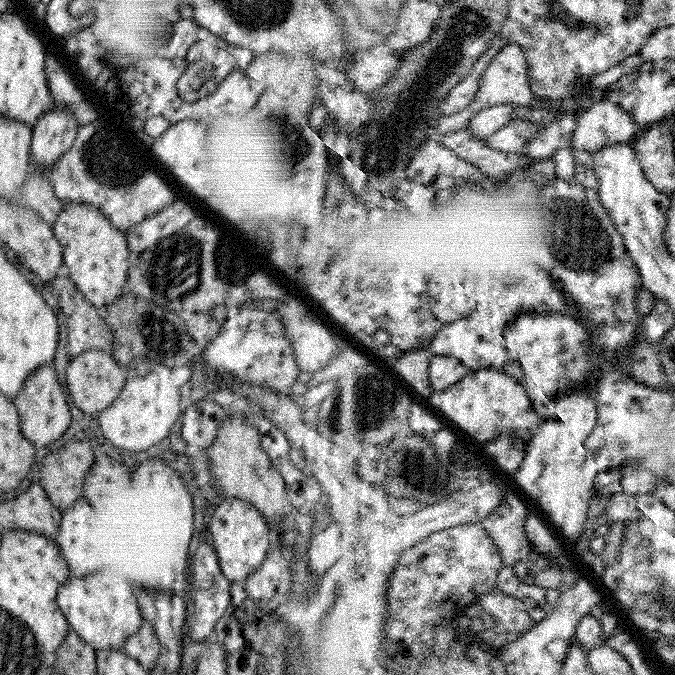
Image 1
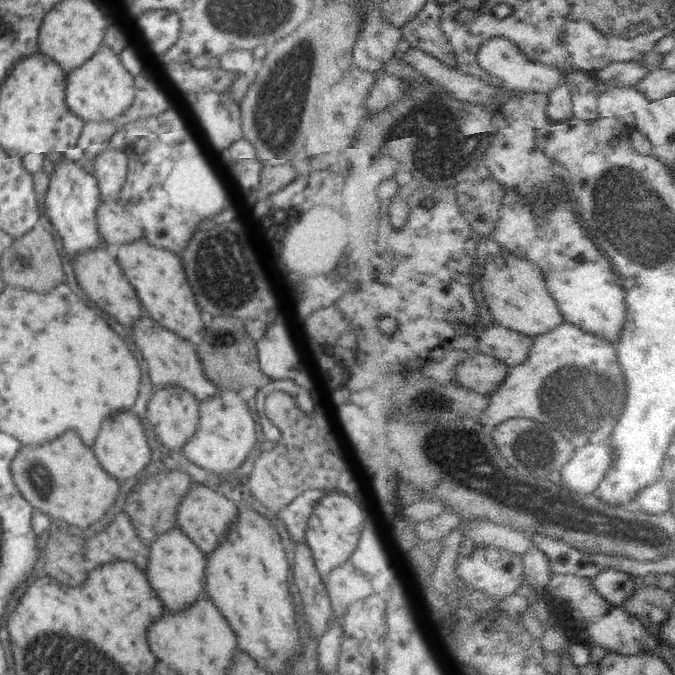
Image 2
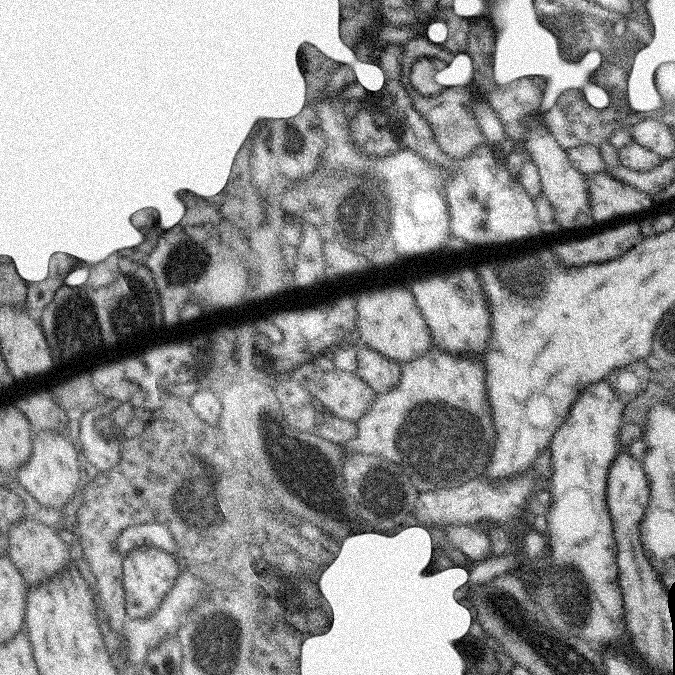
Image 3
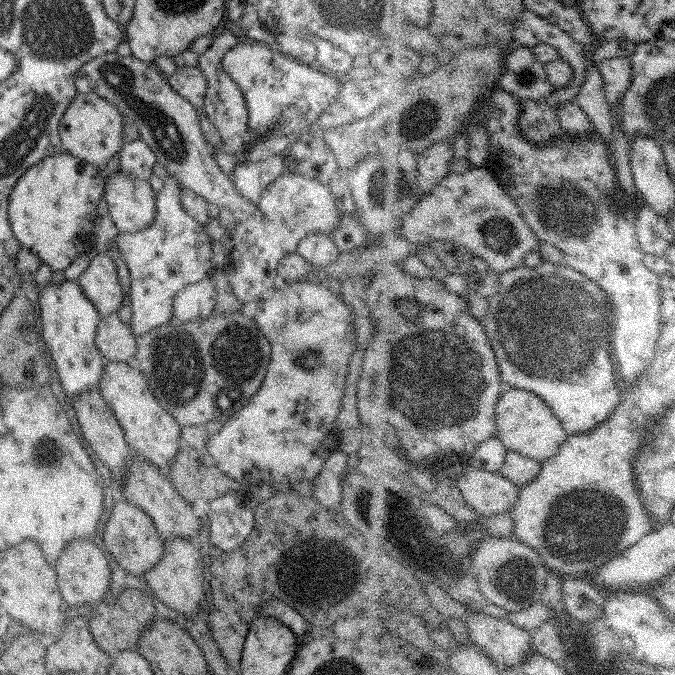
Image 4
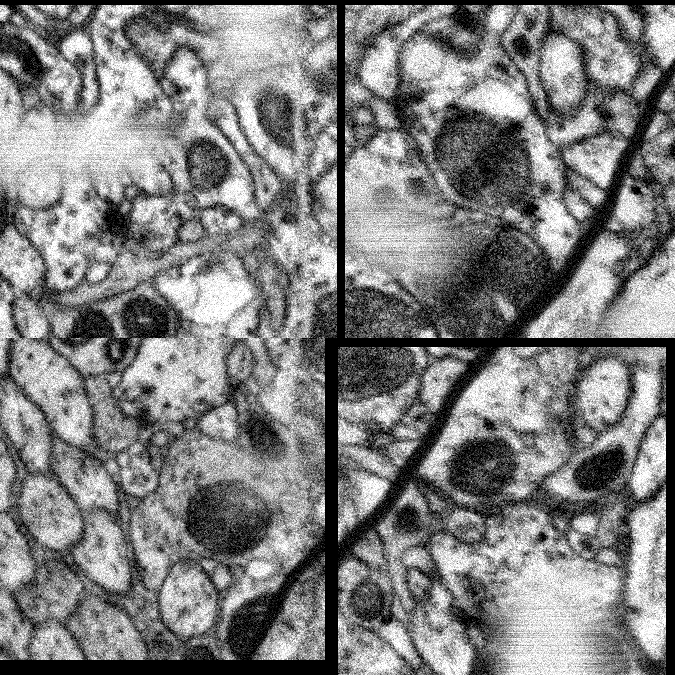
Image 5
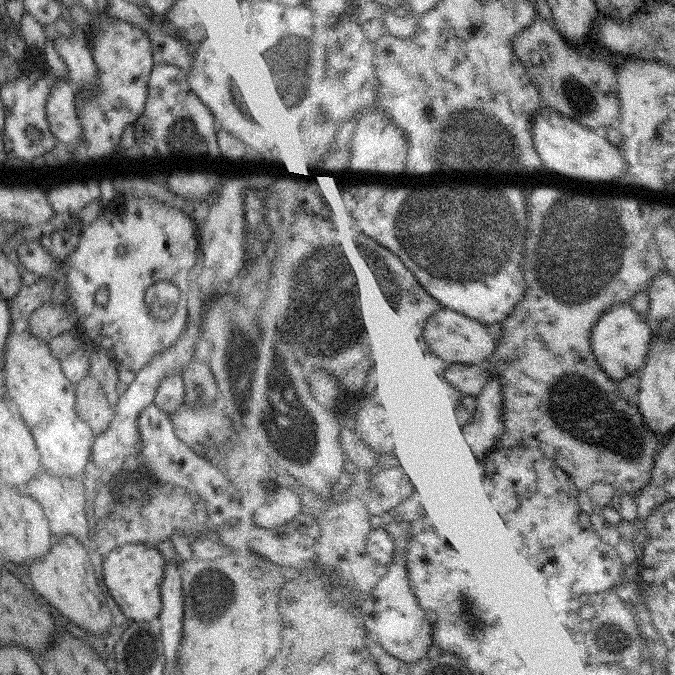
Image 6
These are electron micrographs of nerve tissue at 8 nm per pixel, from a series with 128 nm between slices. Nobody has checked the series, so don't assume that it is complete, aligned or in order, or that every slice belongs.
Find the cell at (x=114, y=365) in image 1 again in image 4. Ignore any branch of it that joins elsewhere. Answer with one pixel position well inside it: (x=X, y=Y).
(x=130, y=536)

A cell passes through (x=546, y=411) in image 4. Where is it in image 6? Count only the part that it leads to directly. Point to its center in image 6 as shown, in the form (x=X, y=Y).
(x=456, y=338)

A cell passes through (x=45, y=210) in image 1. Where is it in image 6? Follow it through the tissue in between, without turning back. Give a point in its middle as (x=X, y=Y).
(x=8, y=275)

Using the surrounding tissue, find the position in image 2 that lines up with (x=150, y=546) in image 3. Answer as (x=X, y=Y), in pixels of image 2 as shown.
(x=332, y=505)

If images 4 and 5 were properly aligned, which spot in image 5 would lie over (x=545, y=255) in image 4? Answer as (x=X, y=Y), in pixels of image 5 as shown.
(x=469, y=208)

